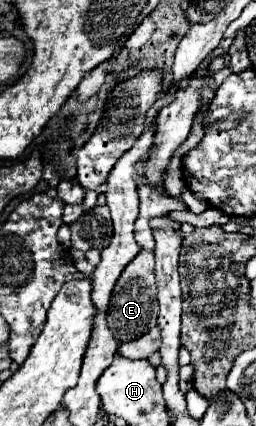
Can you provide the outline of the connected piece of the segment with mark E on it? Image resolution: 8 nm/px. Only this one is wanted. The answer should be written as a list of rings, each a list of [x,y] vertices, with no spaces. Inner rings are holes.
[[[140,251],[128,267],[122,271],[120,279],[114,285],[110,307],[108,307],[108,327],[112,335],[118,341],[130,341],[144,333],[148,333],[156,325],[156,283],[152,275],[152,263],[154,253],[152,251]]]

